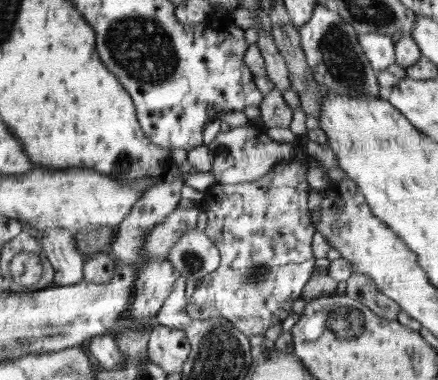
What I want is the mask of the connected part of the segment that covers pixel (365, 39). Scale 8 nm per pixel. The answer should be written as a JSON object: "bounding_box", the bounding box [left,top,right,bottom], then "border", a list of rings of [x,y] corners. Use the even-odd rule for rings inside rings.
{"bounding_box":[358,32,396,72],"border":[[[377,32],[358,35],[363,52],[368,56],[371,66],[378,72],[396,63],[395,47],[391,37]]]}

